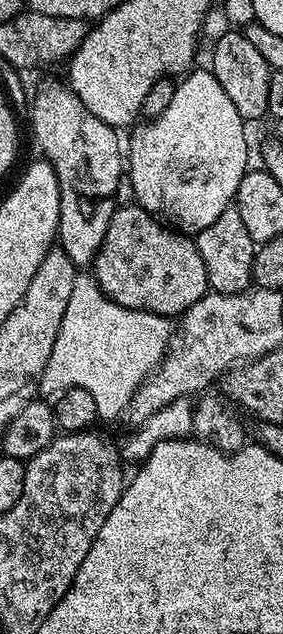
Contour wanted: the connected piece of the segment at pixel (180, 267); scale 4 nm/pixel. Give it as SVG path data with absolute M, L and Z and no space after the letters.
M135 203L121 205L114 211L110 227L106 227L106 239L102 239L102 247L94 262L94 276L100 289L114 303L138 311L157 313L169 319L179 318L181 313L194 307L194 303L198 303L198 299L209 292L206 263L202 263L202 255L198 255L195 240L169 227Z

